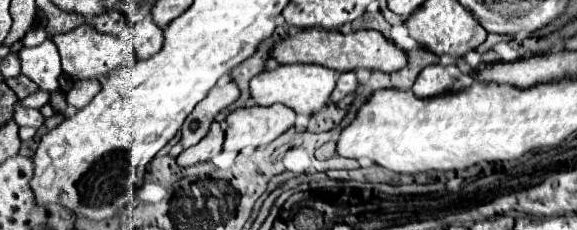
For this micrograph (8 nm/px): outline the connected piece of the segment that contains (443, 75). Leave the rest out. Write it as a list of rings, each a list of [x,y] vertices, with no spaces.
[[[432,64],[432,66],[426,66],[414,86],[412,86],[412,92],[418,96],[418,98],[430,98],[430,96],[438,96],[438,94],[444,94],[444,92],[458,92],[458,90],[464,90],[472,84],[474,80],[460,72],[454,64],[450,66],[442,66],[442,64]]]

